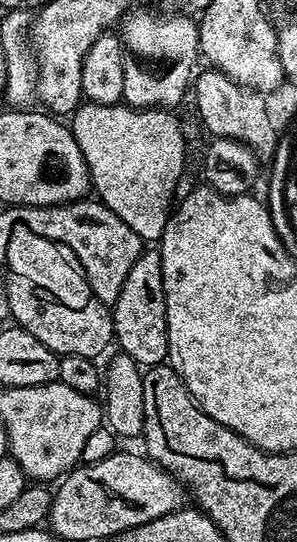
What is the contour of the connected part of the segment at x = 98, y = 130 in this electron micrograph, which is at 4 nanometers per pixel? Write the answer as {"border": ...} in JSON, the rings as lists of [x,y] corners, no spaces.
{"border":[[[88,101],[81,104],[70,119],[70,128],[86,159],[89,180],[97,198],[146,243],[157,242],[164,233],[171,217],[172,197],[184,171],[186,141],[173,115],[169,110],[133,109],[123,103],[102,105]]]}

